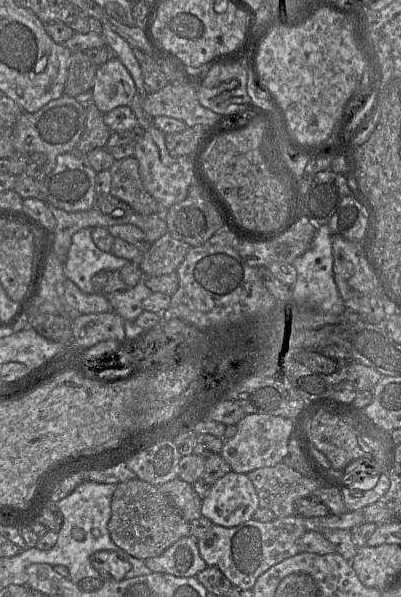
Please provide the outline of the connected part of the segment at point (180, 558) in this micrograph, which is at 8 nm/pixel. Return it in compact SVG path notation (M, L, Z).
M192 535L180 538L160 556L144 561L152 572L177 577L196 577L208 566L200 555L198 540Z

